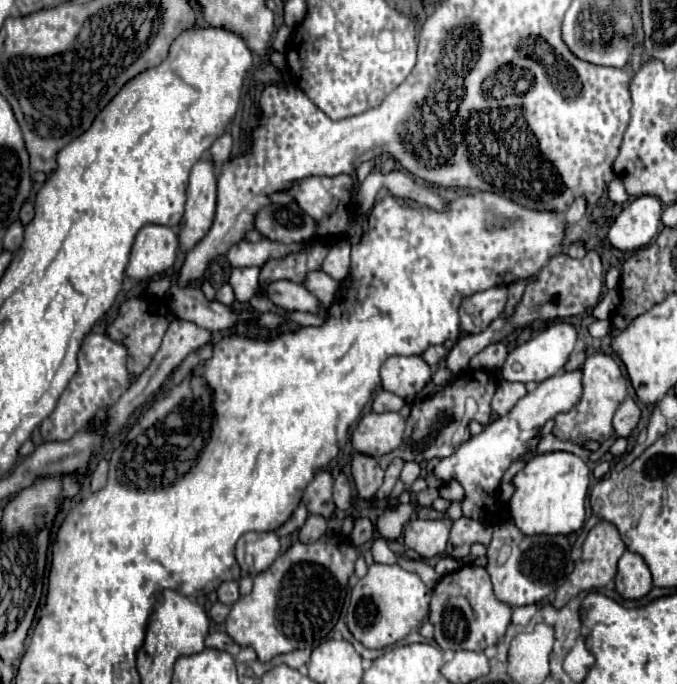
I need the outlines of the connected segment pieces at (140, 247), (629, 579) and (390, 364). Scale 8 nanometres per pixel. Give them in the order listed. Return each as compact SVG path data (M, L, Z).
M144 225L132 245L126 275L132 279L152 279L174 265L178 253L176 231L164 225Z
M626 551L618 561L616 591L622 599L640 599L652 589L652 575L644 559Z
M394 355L386 359L380 371L382 387L398 397L414 397L432 377L430 367L418 355Z

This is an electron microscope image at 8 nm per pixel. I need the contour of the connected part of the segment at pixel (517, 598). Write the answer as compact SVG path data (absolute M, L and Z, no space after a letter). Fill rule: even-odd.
M508 519L496 529L494 539L488 545L488 565L486 565L486 569L492 577L496 599L500 599L502 603L506 603L510 607L522 607L522 605L540 603L544 597L548 597L560 583L566 581L566 577L574 569L574 563L570 559L568 537L562 537L562 535L526 537ZM504 545L510 545L512 553L506 559L506 563L502 567L498 567L496 559L498 559L498 553Z

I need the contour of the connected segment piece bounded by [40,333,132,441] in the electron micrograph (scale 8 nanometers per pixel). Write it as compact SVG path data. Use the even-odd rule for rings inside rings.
M88 333L82 349L78 353L78 371L72 377L66 391L60 395L56 409L42 421L40 431L44 441L66 441L76 431L84 429L84 425L94 417L94 413L102 407L112 407L116 399L130 387L132 379L126 371L126 347L114 343L110 337L100 333Z

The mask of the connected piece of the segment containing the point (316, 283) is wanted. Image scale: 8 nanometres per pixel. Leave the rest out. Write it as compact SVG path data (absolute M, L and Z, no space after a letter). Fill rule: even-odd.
M312 271L312 275L308 275L308 279L304 281L304 287L318 297L318 301L328 309L334 303L334 297L340 289L340 283L334 281L330 275L326 275L324 271Z

